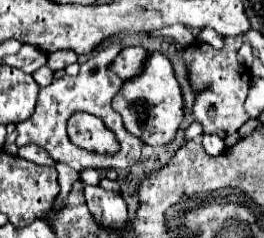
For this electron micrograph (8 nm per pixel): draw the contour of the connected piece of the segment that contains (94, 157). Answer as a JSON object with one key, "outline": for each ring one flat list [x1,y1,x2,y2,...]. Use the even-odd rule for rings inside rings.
{"outline":[[114,41,108,47,100,49,98,55,92,55,88,59,88,63,84,63,80,67,80,73,76,77,66,75,62,79,54,79,54,83,50,83,48,87,42,87,38,101,36,101,36,111,32,113,30,119,18,123,18,127,16,127,16,131,18,131,16,145,22,147,26,143,36,143,36,145,44,147,54,161,68,163,76,171,82,171,84,167,94,167,94,169,128,169,128,167,132,167,140,159,142,143,140,143,140,139,136,139,134,135,128,135,128,131,124,131,124,123,122,123,120,115,112,109,112,99,118,95,124,81,114,71,110,71,110,65,122,49,124,49,124,43],[78,111,86,111,90,115,100,117,104,121,104,125,116,135,116,141,120,143,120,151,114,155,98,155,94,151,76,147,66,135,66,121,70,115,74,115]]}

